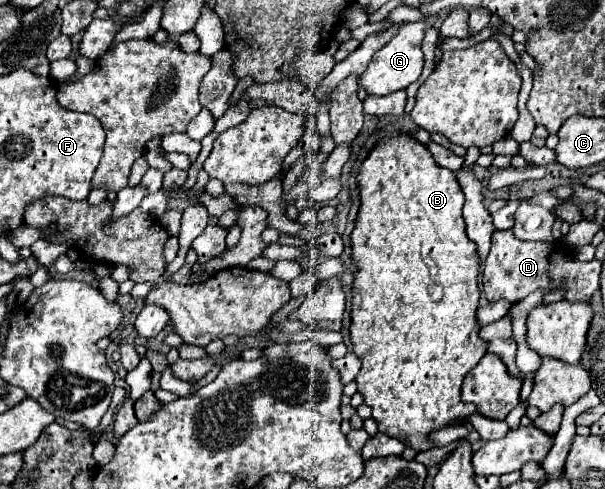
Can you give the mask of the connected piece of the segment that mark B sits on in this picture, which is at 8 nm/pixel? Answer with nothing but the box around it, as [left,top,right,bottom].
[351,132,495,450]

